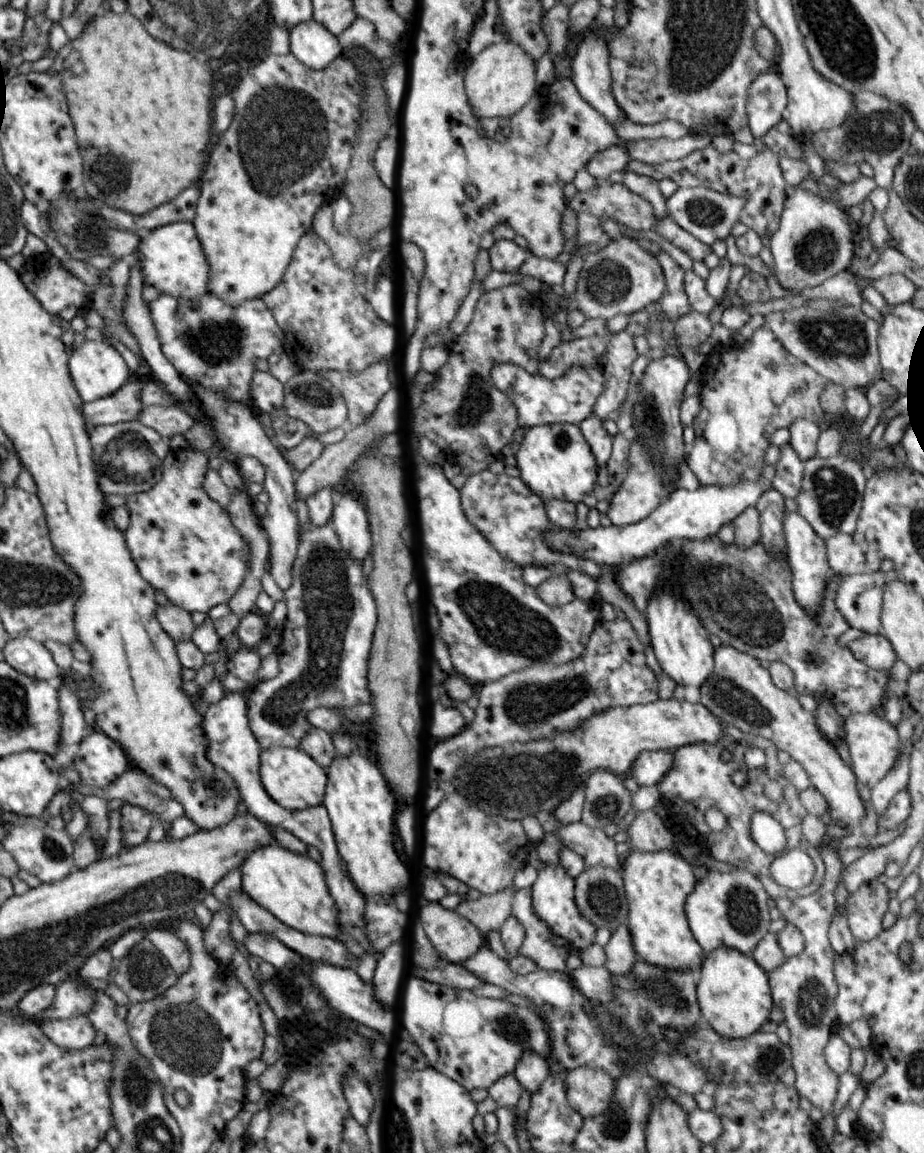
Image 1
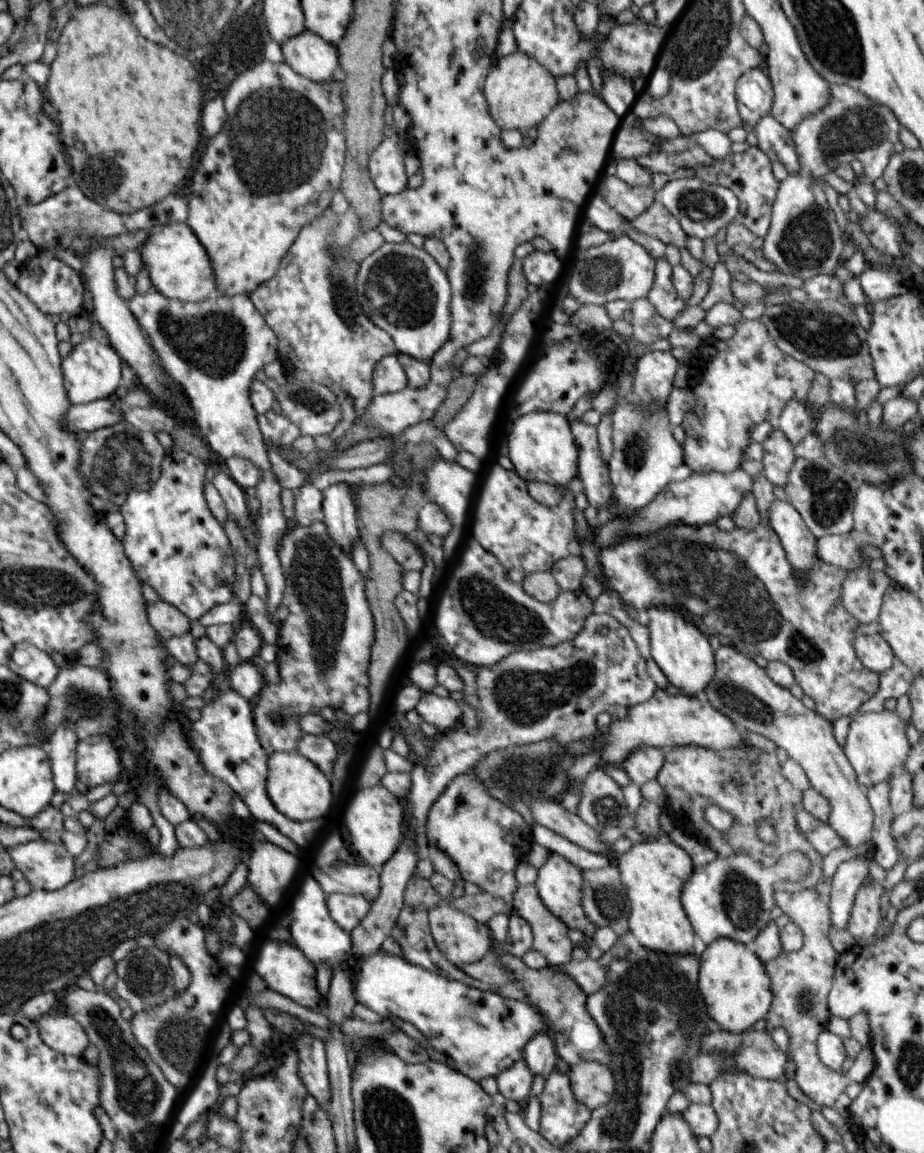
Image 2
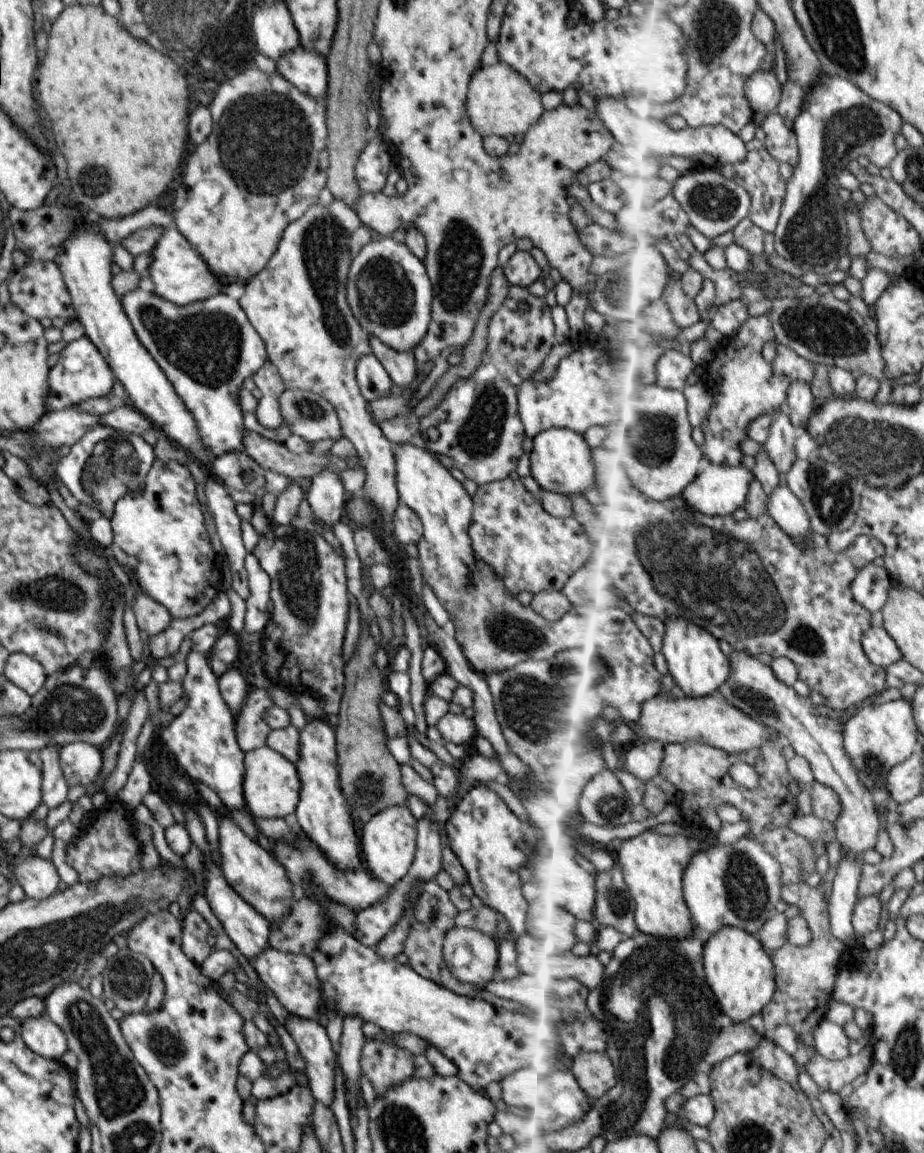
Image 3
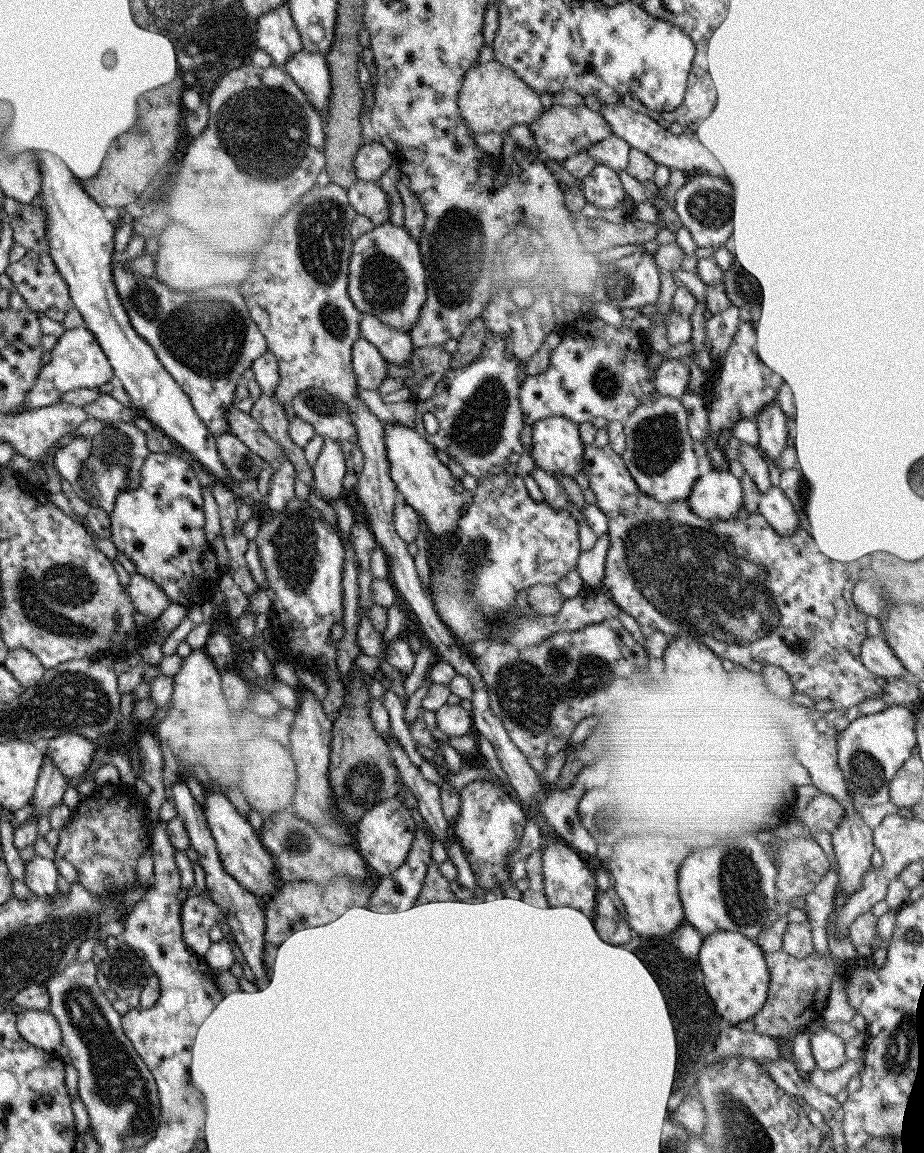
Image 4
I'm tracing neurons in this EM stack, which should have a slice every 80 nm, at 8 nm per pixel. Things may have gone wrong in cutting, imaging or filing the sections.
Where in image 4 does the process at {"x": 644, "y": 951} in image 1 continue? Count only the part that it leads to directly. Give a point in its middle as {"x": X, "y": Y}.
{"x": 645, "y": 867}

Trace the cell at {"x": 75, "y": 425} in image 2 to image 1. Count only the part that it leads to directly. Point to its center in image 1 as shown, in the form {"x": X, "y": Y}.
{"x": 125, "y": 406}

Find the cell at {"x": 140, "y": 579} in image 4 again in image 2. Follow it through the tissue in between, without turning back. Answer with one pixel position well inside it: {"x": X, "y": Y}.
{"x": 170, "y": 623}

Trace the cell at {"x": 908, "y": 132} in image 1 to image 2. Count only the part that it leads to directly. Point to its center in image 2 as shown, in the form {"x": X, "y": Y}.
{"x": 804, "y": 240}

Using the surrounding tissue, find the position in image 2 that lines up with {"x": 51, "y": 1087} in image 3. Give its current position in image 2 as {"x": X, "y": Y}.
{"x": 64, "y": 1085}

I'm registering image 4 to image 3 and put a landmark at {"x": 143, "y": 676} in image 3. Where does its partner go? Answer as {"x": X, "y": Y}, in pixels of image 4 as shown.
{"x": 144, "y": 668}

